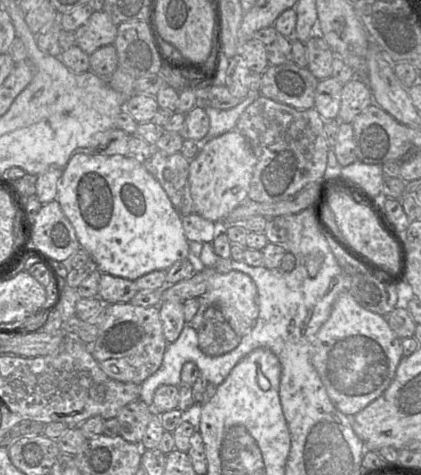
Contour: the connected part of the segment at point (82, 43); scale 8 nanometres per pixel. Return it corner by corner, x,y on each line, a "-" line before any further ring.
94,11
74,32
76,46
91,55
102,46
112,45
116,39
117,26
104,11

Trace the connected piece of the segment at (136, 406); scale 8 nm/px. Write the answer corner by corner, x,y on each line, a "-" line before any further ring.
142,400
130,402
116,416
118,435
130,443
140,443
151,418
150,409

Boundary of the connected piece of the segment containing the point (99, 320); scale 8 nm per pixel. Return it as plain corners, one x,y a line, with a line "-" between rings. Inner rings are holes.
129,302
104,305
94,322
98,327
98,337
94,343
85,345
109,378
141,385
158,370
168,344
163,334
158,306
142,307

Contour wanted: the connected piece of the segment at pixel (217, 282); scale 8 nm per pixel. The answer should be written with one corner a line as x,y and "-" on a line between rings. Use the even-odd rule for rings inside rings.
240,271
216,272
199,304
217,306
239,337
254,327
258,314
257,287
250,276

